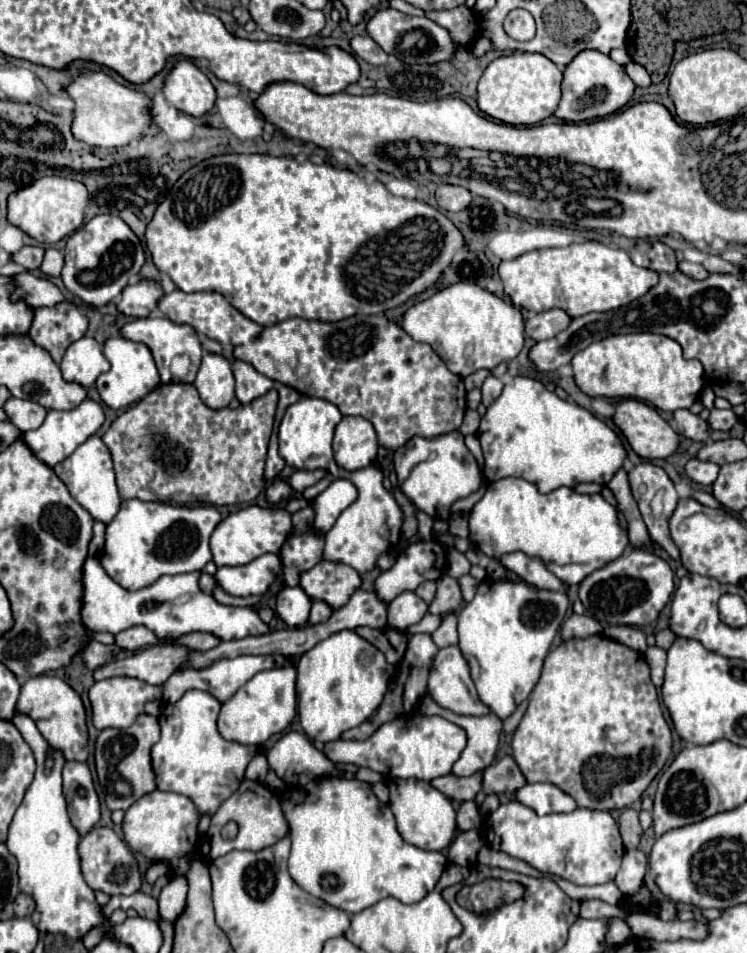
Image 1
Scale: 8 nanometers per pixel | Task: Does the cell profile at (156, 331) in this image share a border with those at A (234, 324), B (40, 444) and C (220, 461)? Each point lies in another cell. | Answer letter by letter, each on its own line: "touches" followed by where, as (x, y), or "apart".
A: touches (179, 323)
B: apart
C: touches (185, 382)

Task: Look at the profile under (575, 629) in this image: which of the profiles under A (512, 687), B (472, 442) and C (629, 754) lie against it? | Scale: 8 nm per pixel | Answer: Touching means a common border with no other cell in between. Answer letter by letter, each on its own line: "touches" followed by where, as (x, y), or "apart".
A: touches (563, 620)
B: apart
C: touches (582, 638)

